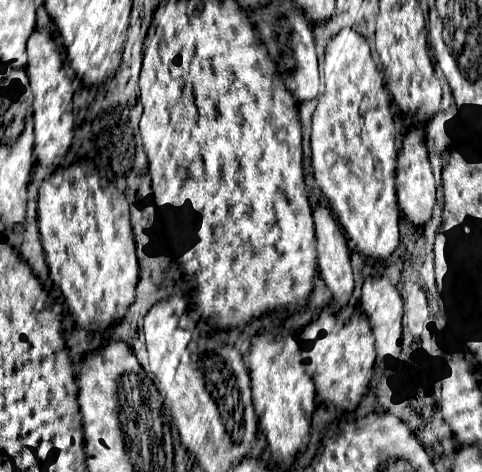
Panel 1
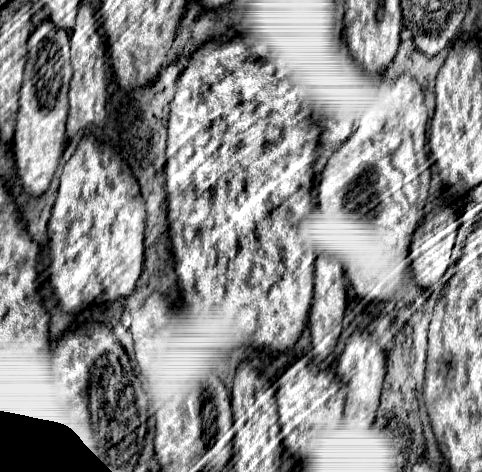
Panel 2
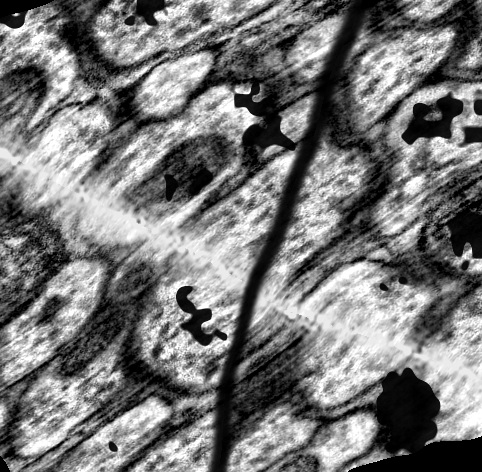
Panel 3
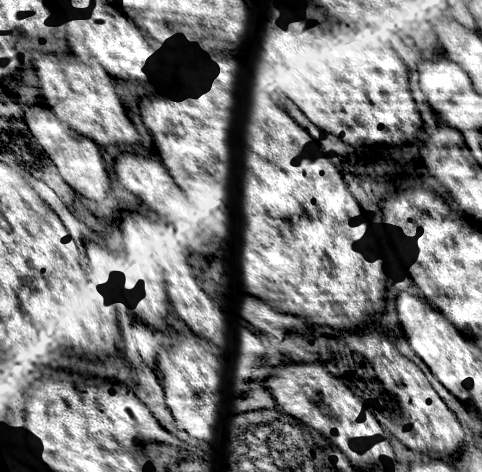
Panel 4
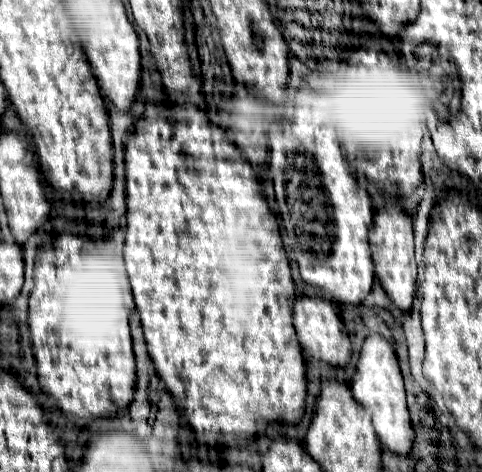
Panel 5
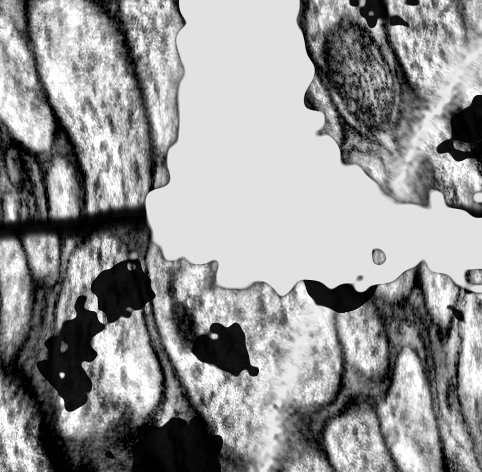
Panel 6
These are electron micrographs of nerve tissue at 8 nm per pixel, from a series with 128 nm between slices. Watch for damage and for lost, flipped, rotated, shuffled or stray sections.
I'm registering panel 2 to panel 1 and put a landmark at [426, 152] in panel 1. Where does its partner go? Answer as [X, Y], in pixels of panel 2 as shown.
[459, 210]

